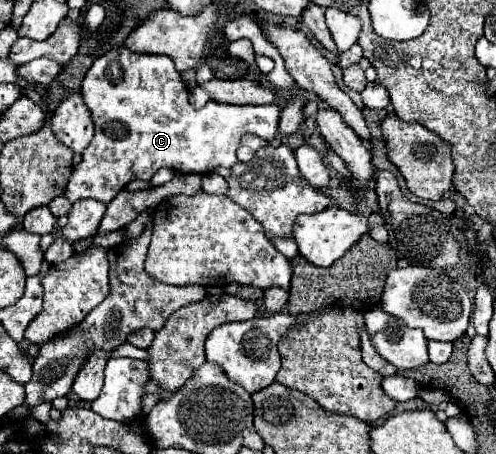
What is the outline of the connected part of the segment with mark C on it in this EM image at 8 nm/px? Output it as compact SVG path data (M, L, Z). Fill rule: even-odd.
M128 47L112 49L106 55L98 57L94 65L82 79L82 99L92 113L96 125L96 135L92 137L88 149L82 153L82 163L72 169L66 197L76 203L80 199L112 201L116 193L134 179L150 181L160 167L180 169L186 173L206 175L216 167L232 167L236 163L236 149L244 133L254 133L266 141L272 141L280 135L278 105L224 105L208 101L204 109L194 109L188 103L188 89L184 87L180 73L174 67L174 61L168 55L150 55L134 53Z

